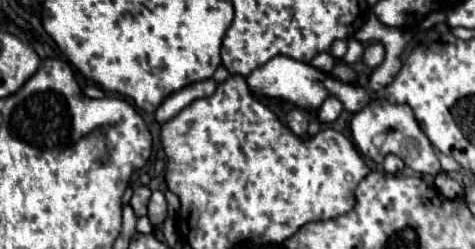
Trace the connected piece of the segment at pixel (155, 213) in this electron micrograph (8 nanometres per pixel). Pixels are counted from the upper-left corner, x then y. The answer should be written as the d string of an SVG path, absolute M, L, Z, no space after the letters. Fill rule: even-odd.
M154 190L152 196L150 196L148 216L150 216L150 220L152 220L154 226L160 226L162 220L167 218L167 202L164 194L160 190Z

